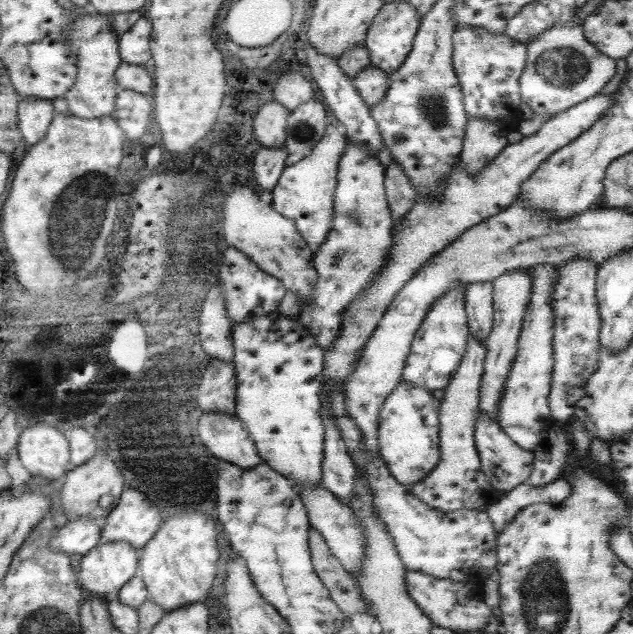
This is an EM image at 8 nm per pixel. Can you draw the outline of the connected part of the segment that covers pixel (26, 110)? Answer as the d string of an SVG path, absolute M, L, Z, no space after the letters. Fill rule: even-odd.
M36 96L20 97L17 108L18 128L27 146L40 142L46 136L55 113L50 100Z

